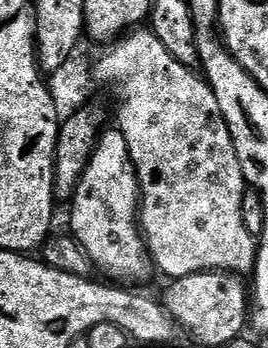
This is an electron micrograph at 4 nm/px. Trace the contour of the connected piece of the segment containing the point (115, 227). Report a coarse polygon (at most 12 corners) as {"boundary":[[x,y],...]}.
{"boundary":[[120,129],[102,132],[68,232],[92,268],[137,287],[155,273]]}

